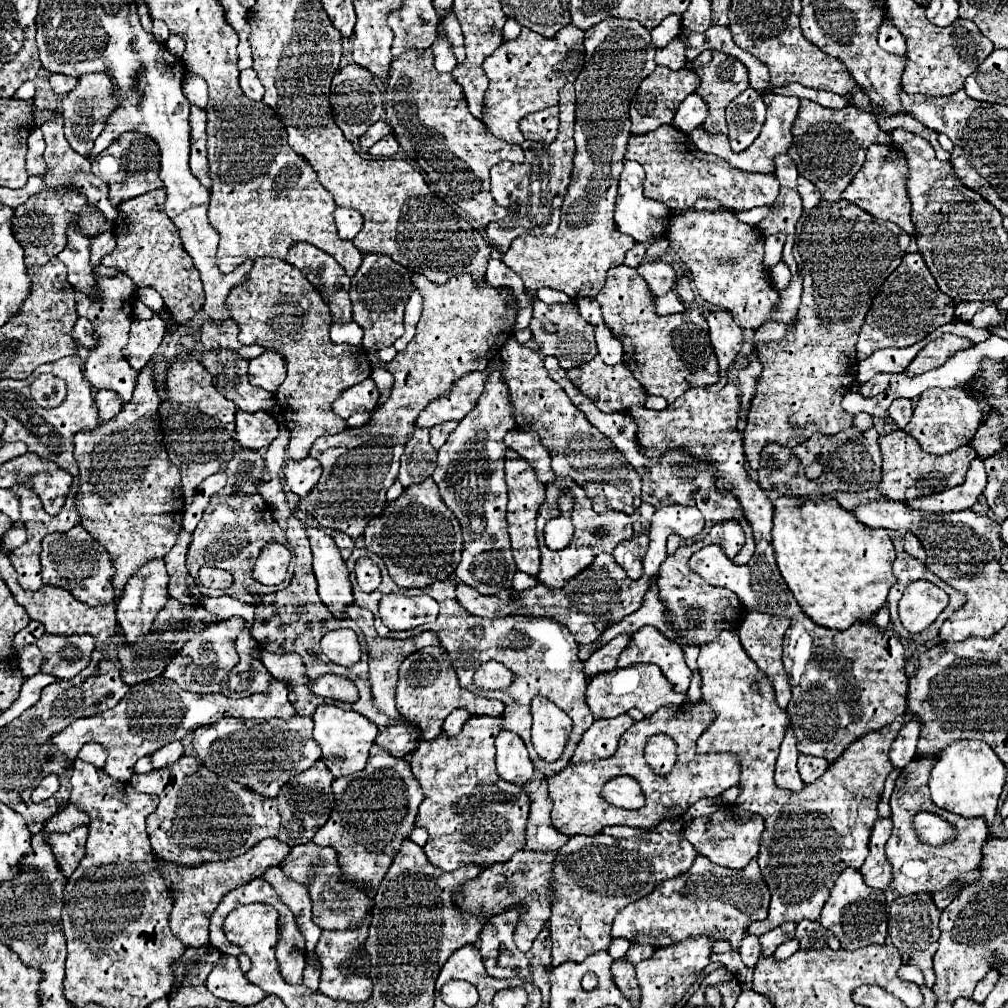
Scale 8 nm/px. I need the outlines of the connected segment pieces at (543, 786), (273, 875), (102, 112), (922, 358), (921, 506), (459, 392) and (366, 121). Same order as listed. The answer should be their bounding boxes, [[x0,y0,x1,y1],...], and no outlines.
[[523,779,567,851],[265,867,321,954],[61,73,119,155],[905,335,975,375],[903,457,987,513],[417,371,491,427],[331,63,383,141]]

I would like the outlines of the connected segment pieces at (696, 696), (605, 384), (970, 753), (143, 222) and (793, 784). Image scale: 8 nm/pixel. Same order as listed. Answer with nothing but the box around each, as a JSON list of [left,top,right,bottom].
[[685,673,702,704],[567,355,647,413],[929,741,1007,825],[103,189,205,325],[775,727,805,791]]

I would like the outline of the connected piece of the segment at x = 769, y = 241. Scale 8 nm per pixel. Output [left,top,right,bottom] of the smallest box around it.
[763,233,785,271]

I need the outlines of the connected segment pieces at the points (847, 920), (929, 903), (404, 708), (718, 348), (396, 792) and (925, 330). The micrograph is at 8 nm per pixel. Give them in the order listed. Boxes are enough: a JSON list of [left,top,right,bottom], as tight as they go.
[[819,869,887,949],[889,893,941,987],[395,645,501,741],[705,311,743,391],[313,745,423,895],[857,253,955,359]]

